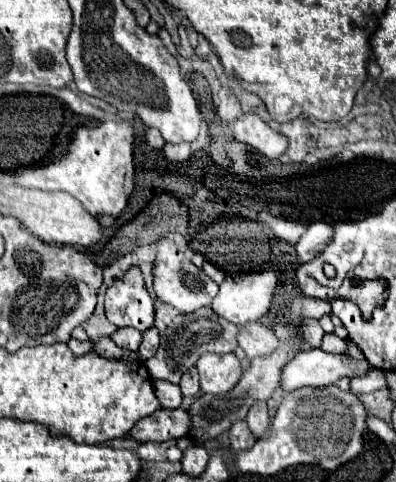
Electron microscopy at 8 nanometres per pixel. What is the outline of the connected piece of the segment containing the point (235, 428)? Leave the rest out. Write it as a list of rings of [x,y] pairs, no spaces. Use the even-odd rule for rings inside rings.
[[[236,420],[236,422],[230,426],[228,432],[230,432],[230,446],[232,446],[234,450],[248,450],[248,448],[256,442],[256,438],[252,436],[246,420]]]

